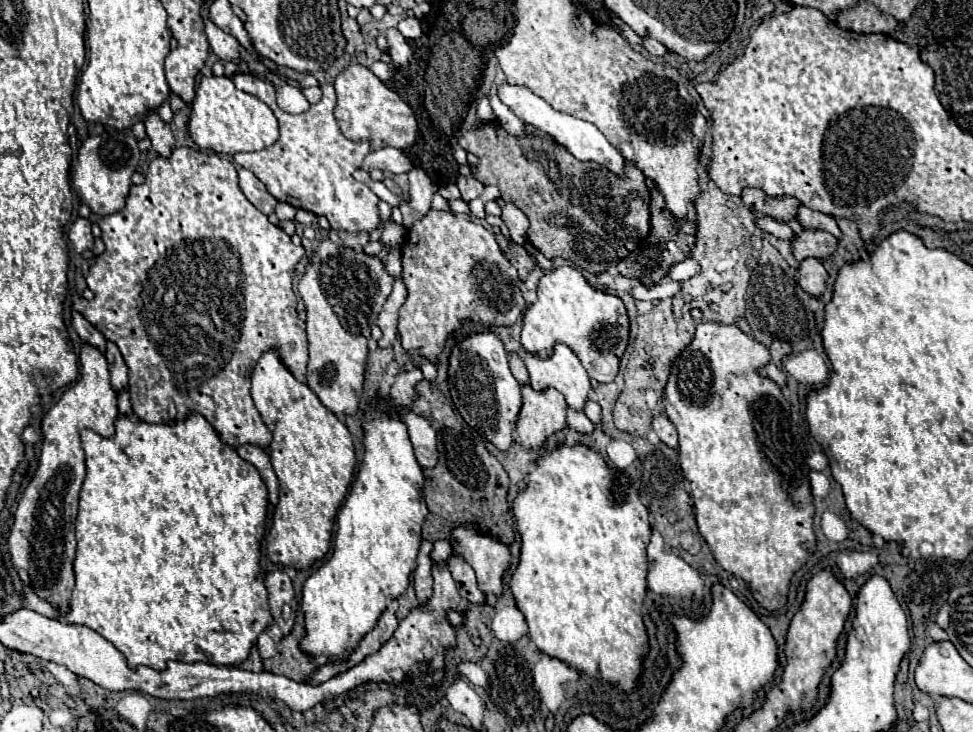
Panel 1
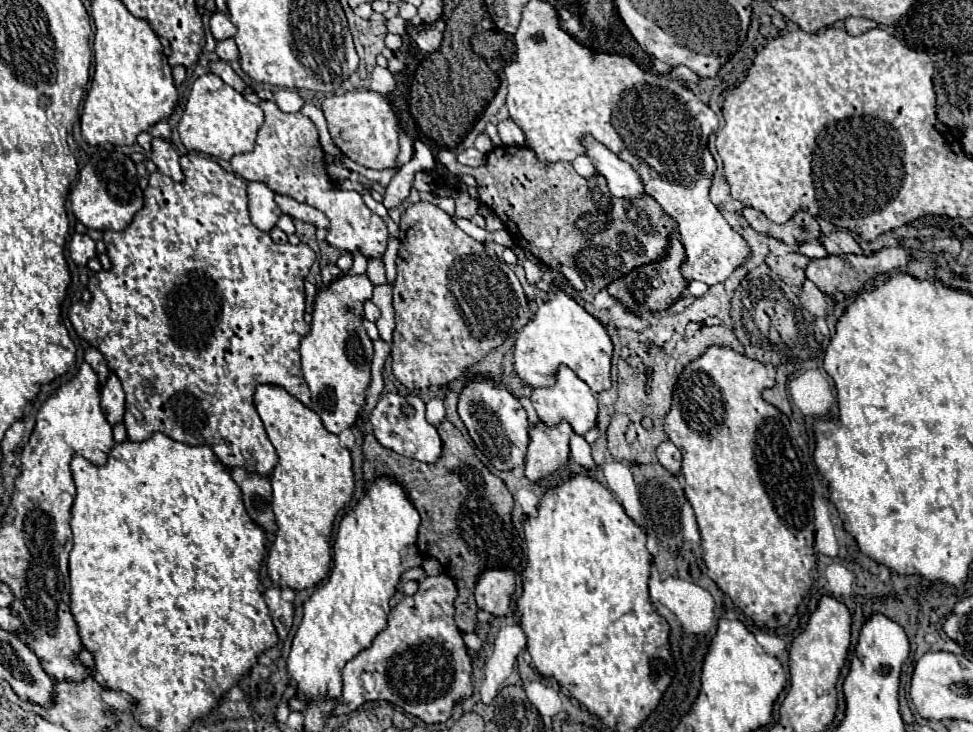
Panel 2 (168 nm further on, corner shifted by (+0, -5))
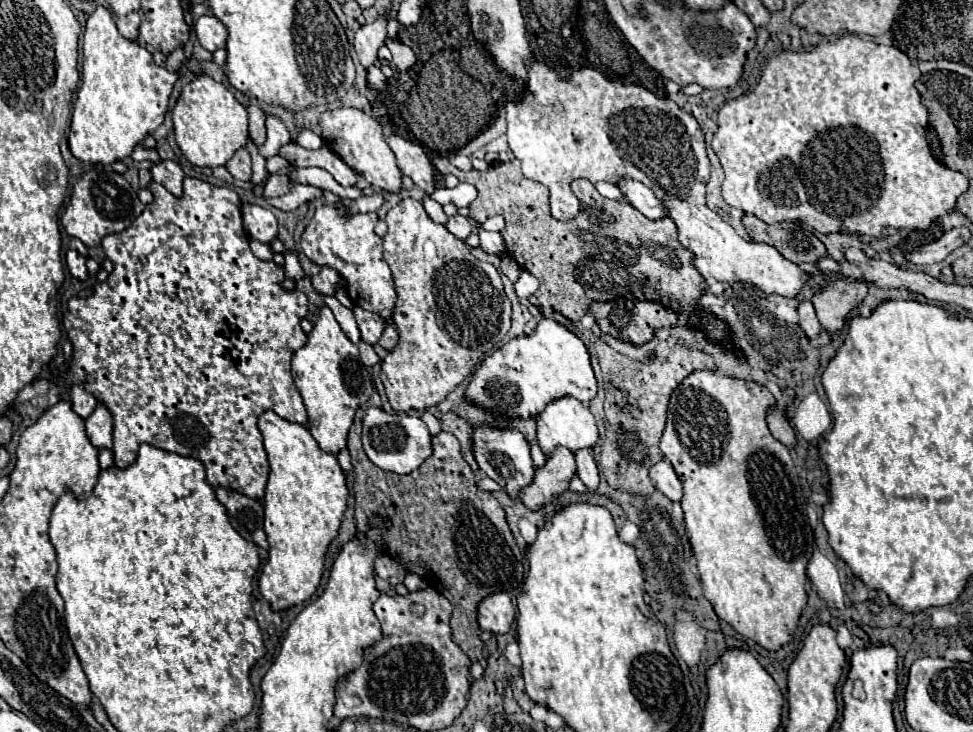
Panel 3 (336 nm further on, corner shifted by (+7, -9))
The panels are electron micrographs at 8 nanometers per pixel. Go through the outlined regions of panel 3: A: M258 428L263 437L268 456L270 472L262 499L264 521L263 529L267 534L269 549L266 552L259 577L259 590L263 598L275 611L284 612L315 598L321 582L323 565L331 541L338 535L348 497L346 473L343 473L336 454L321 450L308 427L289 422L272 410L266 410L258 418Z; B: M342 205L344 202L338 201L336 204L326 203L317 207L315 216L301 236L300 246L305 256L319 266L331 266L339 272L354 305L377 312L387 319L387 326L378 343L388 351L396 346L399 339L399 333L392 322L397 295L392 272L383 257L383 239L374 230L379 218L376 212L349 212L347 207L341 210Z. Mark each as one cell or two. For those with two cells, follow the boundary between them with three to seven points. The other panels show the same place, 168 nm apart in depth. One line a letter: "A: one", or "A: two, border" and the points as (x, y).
A: one
B: one

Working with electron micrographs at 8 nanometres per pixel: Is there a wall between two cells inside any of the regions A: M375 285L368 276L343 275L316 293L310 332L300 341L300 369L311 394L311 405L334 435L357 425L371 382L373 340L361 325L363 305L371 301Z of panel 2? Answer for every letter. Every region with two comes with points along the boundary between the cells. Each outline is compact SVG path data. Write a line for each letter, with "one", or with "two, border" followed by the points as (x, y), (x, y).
A: one

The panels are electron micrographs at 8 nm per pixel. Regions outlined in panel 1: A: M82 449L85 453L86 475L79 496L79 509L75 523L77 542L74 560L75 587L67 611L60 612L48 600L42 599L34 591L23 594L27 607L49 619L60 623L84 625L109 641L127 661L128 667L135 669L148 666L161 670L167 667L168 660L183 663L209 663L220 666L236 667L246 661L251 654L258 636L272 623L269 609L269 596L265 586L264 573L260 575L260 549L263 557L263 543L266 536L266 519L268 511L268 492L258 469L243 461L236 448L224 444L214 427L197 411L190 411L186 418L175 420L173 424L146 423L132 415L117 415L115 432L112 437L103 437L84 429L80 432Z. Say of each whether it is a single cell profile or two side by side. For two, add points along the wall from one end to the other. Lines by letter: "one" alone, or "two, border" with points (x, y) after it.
A: one

